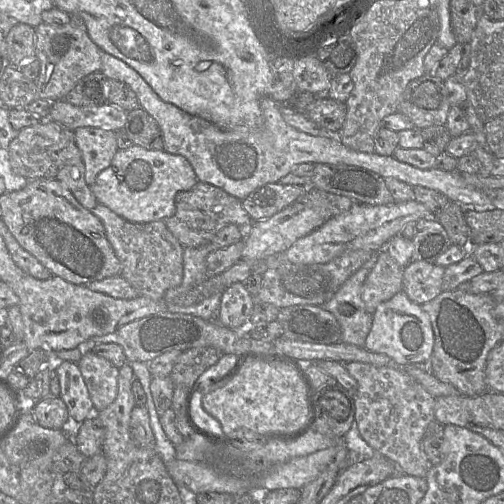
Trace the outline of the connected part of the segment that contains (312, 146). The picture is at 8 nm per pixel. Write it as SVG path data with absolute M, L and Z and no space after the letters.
M102 51L101 61L103 74L109 80L127 84L136 94L140 107L157 122L162 132L164 150L170 154L183 156L192 166L198 181L218 187L240 201L265 184L279 182L299 164L325 163L354 165L370 170L382 178L392 177L412 187L432 189L465 208L498 204L488 194L466 183L458 171L443 171L437 168L422 170L400 162L394 156L352 150L343 145L336 135L312 136L301 132L284 121L279 109L280 104L270 96L262 98L260 102L264 118L260 130L248 128L225 130L162 101L138 72L117 57Z

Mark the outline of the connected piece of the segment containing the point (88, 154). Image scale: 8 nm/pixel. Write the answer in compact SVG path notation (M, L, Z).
M80 127L74 131L75 142L85 165L85 181L91 186L101 171L112 162L118 151L115 132L95 127Z

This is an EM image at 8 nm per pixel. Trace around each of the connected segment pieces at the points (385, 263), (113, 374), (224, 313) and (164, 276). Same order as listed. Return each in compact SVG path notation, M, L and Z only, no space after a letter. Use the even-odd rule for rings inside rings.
M385 249L378 252L376 264L362 286L362 299L369 313L374 314L380 303L402 290L403 271Z
M91 350L82 355L77 365L94 408L101 411L109 406L117 396L119 369Z
M236 282L221 294L219 323L236 329L246 325L255 305L255 298L246 290L243 282Z
M101 203L92 212L101 220L107 240L122 266L121 277L138 291L139 296L162 299L169 289L182 283L184 247L168 230L165 221L133 223Z

